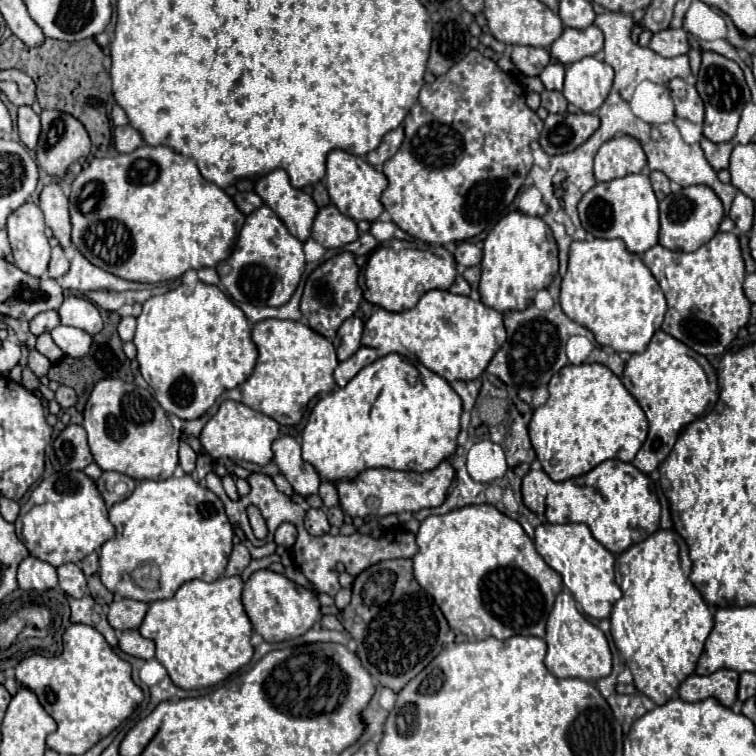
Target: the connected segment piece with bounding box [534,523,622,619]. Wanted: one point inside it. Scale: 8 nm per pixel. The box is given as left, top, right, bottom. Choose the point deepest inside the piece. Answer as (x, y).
(587, 568)

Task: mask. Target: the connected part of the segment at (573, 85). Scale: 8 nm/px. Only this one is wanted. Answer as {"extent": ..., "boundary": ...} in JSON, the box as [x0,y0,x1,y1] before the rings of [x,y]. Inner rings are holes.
{"extent":[562,57,614,113],"boundary":[[[584,57],[566,67],[562,95],[574,107],[582,109],[584,113],[592,113],[608,97],[612,81],[614,81],[614,71],[610,65],[594,57]]]}

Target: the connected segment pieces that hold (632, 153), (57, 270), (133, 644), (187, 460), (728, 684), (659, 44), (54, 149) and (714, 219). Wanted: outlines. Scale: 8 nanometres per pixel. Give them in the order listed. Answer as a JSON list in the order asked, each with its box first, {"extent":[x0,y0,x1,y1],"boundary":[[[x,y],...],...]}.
[{"extent":[594,135,646,181],"boundary":[[[620,135],[606,141],[594,159],[596,181],[612,181],[630,173],[640,173],[644,167],[646,153],[642,145],[630,135]]]},{"extent":[48,245,68,279],"boundary":[[[58,245],[58,247],[52,249],[52,259],[50,259],[50,265],[48,265],[48,277],[58,279],[58,277],[62,277],[66,271],[68,271],[68,259],[66,259],[62,247]]]},{"extent":[120,629,154,659],"boundary":[[[136,629],[122,631],[122,635],[120,635],[120,649],[124,653],[140,657],[140,659],[152,659],[154,657],[154,641],[142,637]]]},{"extent":[180,441,196,473],"boundary":[[[186,441],[180,443],[180,467],[186,473],[192,473],[194,467],[196,467],[196,453],[194,453],[194,449]]]},{"extent":[678,669,738,707],"boundary":[[[718,669],[710,675],[690,675],[678,687],[678,693],[684,701],[702,701],[716,697],[722,705],[732,707],[738,691],[738,673],[732,669]]]},{"extent":[648,29,690,57],"boundary":[[[666,29],[666,31],[654,33],[648,47],[652,51],[660,53],[662,57],[678,57],[678,55],[686,55],[690,51],[690,41],[688,41],[684,29]]]},{"extent":[36,111,90,177],"boundary":[[[42,111],[42,133],[36,163],[50,175],[62,177],[70,163],[90,153],[90,137],[84,125],[62,111]]]},{"extent":[660,185,722,251],"boundary":[[[708,185],[682,187],[680,191],[670,193],[660,201],[660,245],[672,251],[696,251],[718,233],[722,217],[722,201]]]}]

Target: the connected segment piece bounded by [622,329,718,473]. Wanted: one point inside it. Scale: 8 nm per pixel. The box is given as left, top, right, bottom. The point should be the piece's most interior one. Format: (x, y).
(671, 383)

